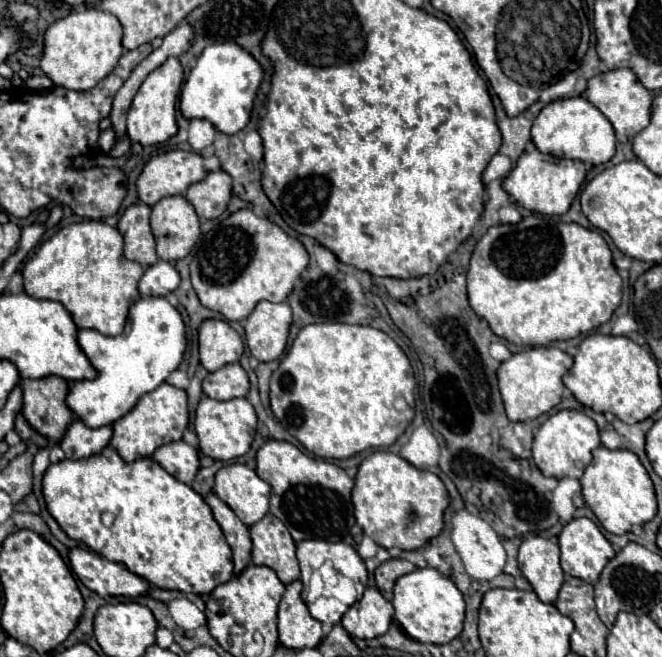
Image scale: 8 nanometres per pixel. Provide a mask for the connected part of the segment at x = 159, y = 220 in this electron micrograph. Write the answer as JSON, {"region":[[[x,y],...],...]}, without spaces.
{"region":[[[183,196],[161,198],[151,210],[157,256],[165,262],[185,258],[199,238],[199,218]]]}

